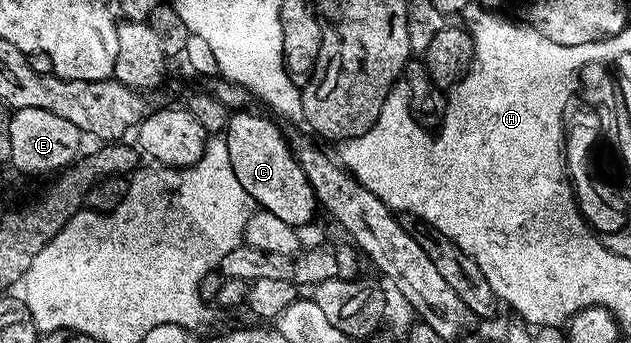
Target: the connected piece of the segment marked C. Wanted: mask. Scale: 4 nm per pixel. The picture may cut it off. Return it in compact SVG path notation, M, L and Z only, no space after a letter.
M240 109L229 114L228 125L222 135L234 177L238 177L238 185L246 189L257 208L274 213L274 217L286 221L286 225L304 229L311 221L312 213L318 209L310 181L290 150L289 140L284 140L279 125L256 111L248 110Z

